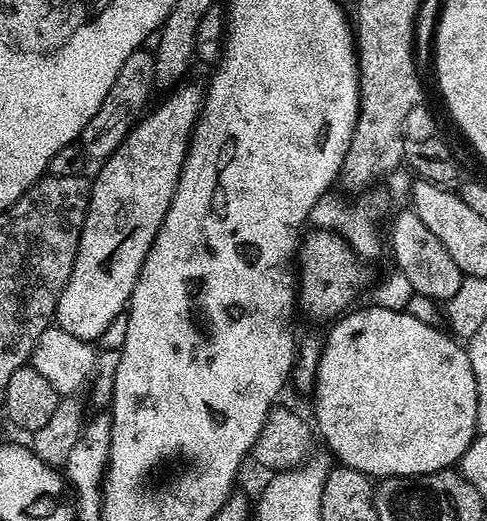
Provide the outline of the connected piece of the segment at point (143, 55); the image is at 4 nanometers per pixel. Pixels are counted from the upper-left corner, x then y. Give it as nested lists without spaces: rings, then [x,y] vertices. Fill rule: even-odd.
[[[141,48],[130,52],[130,57],[122,64],[122,69],[114,79],[114,84],[110,84],[110,92],[106,92],[106,100],[102,100],[102,108],[98,108],[98,112],[92,117],[90,124],[86,124],[86,128],[80,133],[78,145],[89,159],[103,160],[108,158],[124,143],[125,127],[149,105],[148,97],[151,96],[155,86],[156,59],[153,51]]]

